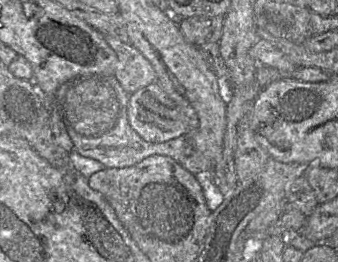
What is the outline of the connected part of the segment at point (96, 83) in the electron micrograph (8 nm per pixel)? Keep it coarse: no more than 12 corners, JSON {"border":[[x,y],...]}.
{"border":[[114,75],[61,84],[53,104],[81,156],[110,168],[180,162],[185,136],[143,140]]}

